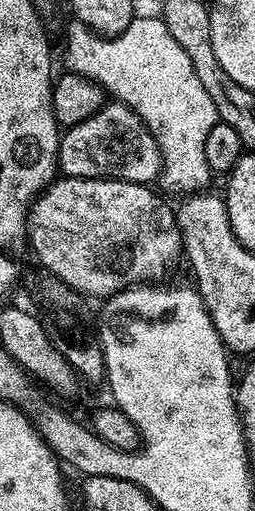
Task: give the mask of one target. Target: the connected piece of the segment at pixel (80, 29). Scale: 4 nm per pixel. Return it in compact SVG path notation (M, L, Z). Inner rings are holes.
M135 17L122 34L112 39L93 34L87 26L73 25L66 30L65 69L101 83L111 99L138 113L160 150L163 191L171 190L181 196L205 191L212 175L208 160L204 160L204 140L219 122L216 104L204 92L184 48L168 36L161 17Z

